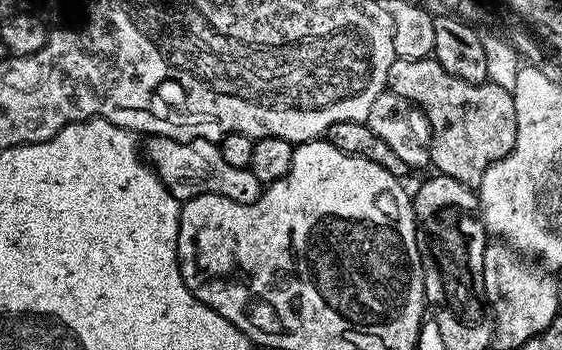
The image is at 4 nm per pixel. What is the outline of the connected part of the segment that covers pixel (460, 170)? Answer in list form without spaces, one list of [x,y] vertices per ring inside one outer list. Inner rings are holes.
[[[397,58],[387,69],[388,90],[399,93],[412,103],[418,112],[425,114],[425,119],[429,122],[427,127],[427,142],[429,145],[429,162],[440,174],[447,177],[455,177],[463,185],[477,189],[483,181],[483,173],[491,169],[495,161],[507,157],[515,145],[517,136],[517,122],[515,121],[515,101],[512,91],[500,88],[488,81],[483,83],[468,83],[459,81],[459,77],[451,77],[443,65],[435,58],[420,59],[419,61],[407,61]]]

